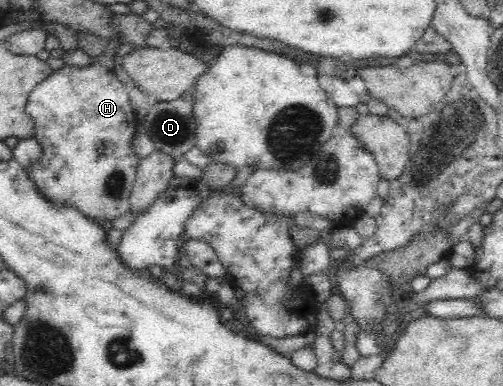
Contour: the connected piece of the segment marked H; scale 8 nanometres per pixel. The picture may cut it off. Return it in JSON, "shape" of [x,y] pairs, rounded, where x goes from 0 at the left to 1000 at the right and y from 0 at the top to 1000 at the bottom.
{"shape":[[[211,161],[171,171],[129,168],[103,181],[97,205],[82,210],[58,246],[54,298],[70,313],[70,360],[82,370],[85,396],[70,422],[62,417],[50,443],[70,487],[97,523],[145,534],[161,554],[203,580],[237,567],[256,549],[264,477],[272,464],[276,409],[266,396],[264,352],[274,321],[256,262],[249,218]]]}

